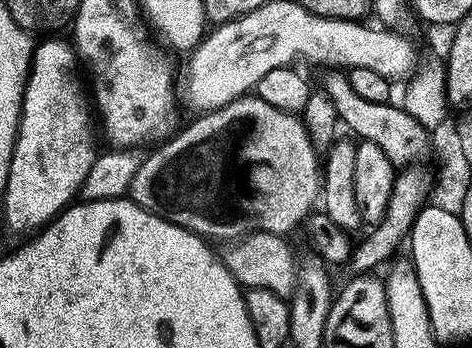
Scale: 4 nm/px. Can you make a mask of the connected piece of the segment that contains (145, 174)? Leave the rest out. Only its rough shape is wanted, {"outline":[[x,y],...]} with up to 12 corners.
{"outline":[[249,94],[140,160],[132,203],[209,241],[322,196],[297,113]]}

